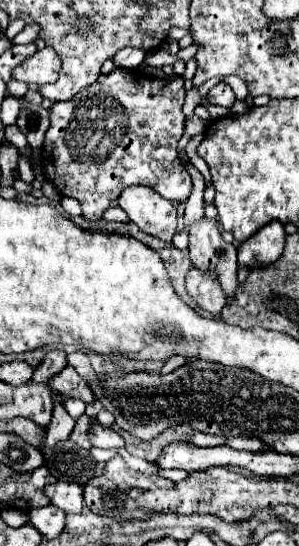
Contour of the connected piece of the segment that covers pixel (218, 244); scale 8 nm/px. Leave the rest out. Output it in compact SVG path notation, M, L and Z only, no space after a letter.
M201 219L191 225L189 237L189 257L193 267L201 271L215 271L219 283L223 285L223 293L233 299L237 289L237 249L233 243L225 243L215 221Z

